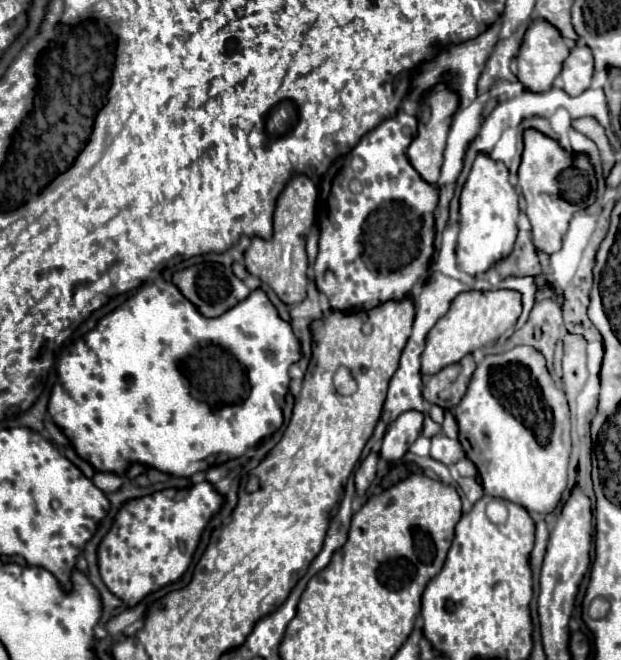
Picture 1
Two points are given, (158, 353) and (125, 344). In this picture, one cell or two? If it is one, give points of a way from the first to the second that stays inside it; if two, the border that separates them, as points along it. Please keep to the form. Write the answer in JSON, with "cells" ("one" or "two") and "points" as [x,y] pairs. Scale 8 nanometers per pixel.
{"cells":"one","points":[[142,353]]}

